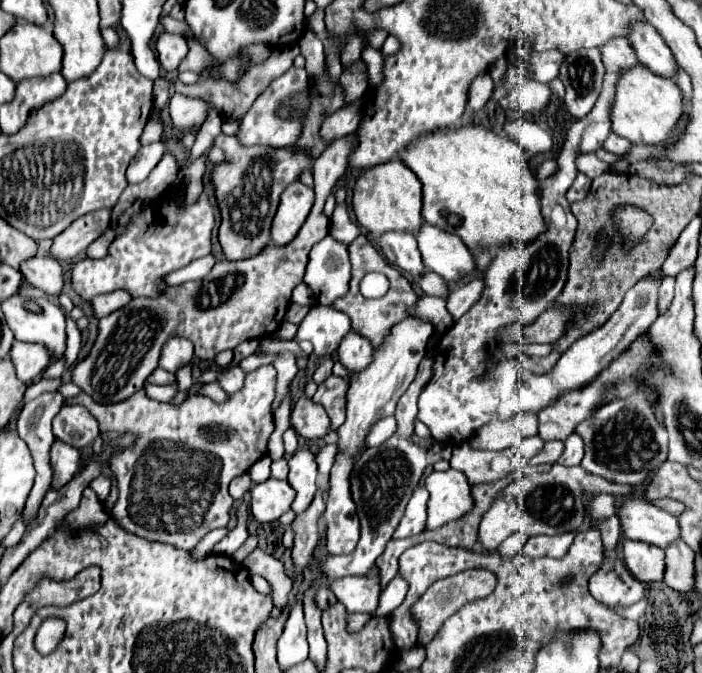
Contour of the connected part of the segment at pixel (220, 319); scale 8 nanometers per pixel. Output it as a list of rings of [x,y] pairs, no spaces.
[[[355,132],[337,138],[313,162],[315,204],[293,242],[287,246],[267,246],[261,254],[247,260],[217,262],[201,280],[171,286],[159,298],[135,298],[125,308],[101,318],[97,338],[87,358],[79,360],[71,370],[73,384],[95,402],[121,402],[143,388],[147,376],[157,368],[163,342],[173,334],[193,340],[199,360],[213,360],[215,354],[233,350],[251,338],[273,336],[283,324],[293,288],[303,280],[313,244],[329,234],[329,218],[323,216],[323,204],[347,170],[351,146],[355,146]]]

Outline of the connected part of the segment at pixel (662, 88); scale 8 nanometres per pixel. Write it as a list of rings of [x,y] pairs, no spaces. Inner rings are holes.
[[[637,64],[623,72],[617,82],[617,94],[611,110],[613,132],[621,138],[627,138],[631,144],[663,144],[671,138],[679,118],[683,116],[683,98],[677,84],[669,78],[655,76],[645,66]]]

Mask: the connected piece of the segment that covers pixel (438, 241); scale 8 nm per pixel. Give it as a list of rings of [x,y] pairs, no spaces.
[[[423,224],[417,232],[417,242],[425,266],[431,272],[437,272],[445,282],[459,282],[477,268],[471,250],[467,250],[455,234]]]

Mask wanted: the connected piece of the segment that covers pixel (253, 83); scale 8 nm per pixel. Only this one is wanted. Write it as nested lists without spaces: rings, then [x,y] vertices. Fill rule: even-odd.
[[[287,44],[287,46],[277,46],[271,50],[271,56],[259,64],[253,64],[239,80],[235,82],[229,82],[229,80],[205,80],[205,82],[197,82],[193,86],[185,86],[181,82],[175,82],[175,90],[183,92],[183,94],[189,94],[189,96],[197,96],[197,98],[205,98],[205,100],[211,100],[215,104],[215,108],[219,110],[223,122],[229,122],[229,120],[241,120],[247,110],[251,108],[251,104],[255,102],[255,98],[271,84],[271,80],[275,80],[277,76],[281,76],[285,70],[289,70],[293,66],[293,60],[295,56],[299,54],[299,46],[297,44]]]

